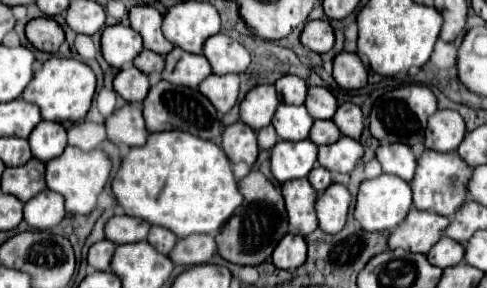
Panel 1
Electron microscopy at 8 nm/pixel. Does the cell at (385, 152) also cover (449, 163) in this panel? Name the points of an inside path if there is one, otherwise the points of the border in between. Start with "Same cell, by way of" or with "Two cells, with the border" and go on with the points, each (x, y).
Two cells, with the border (409, 183), (413, 180), (413, 177), (415, 176), (417, 158)

